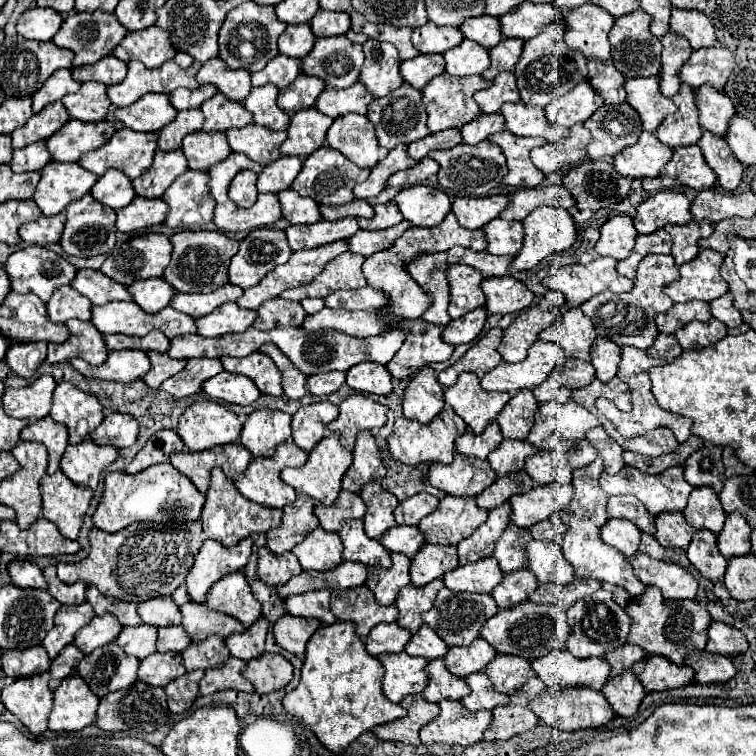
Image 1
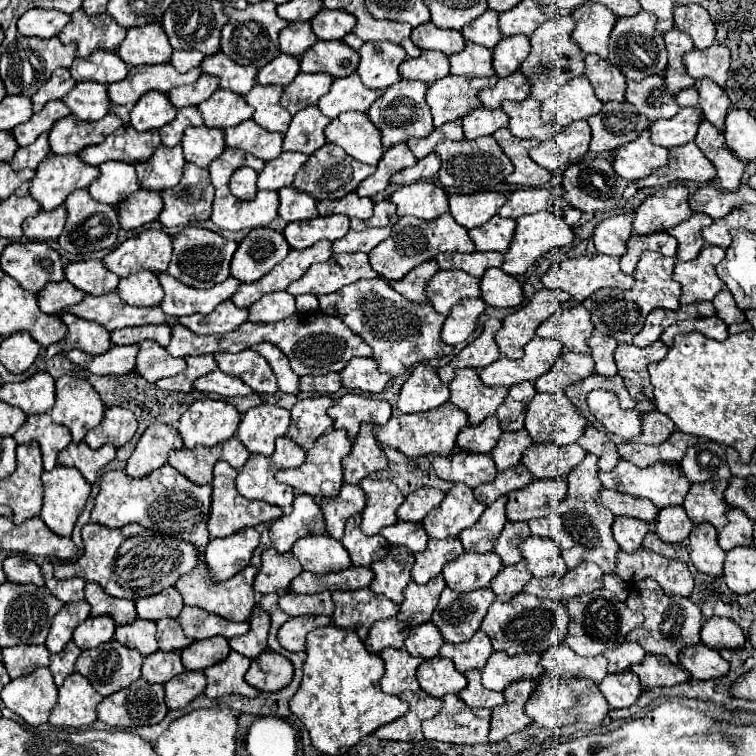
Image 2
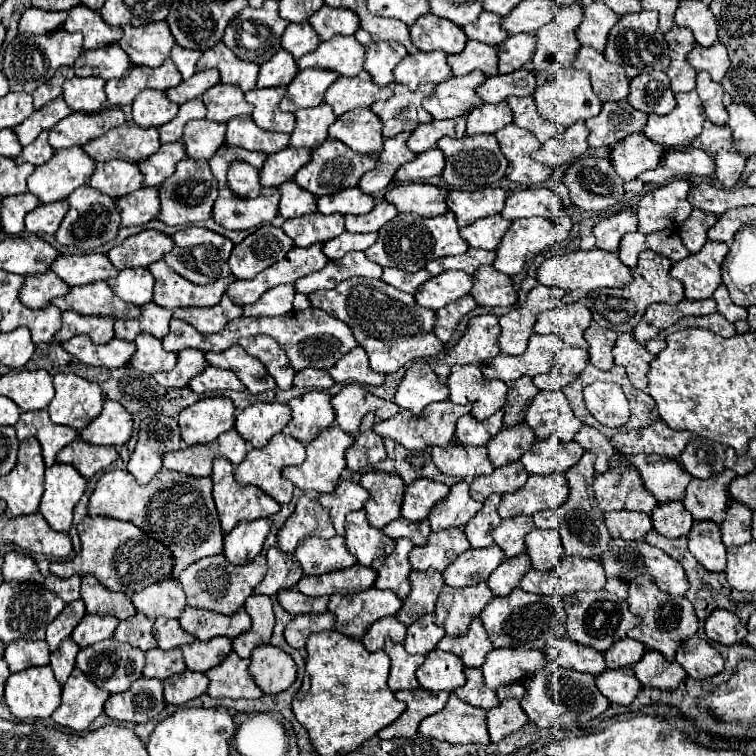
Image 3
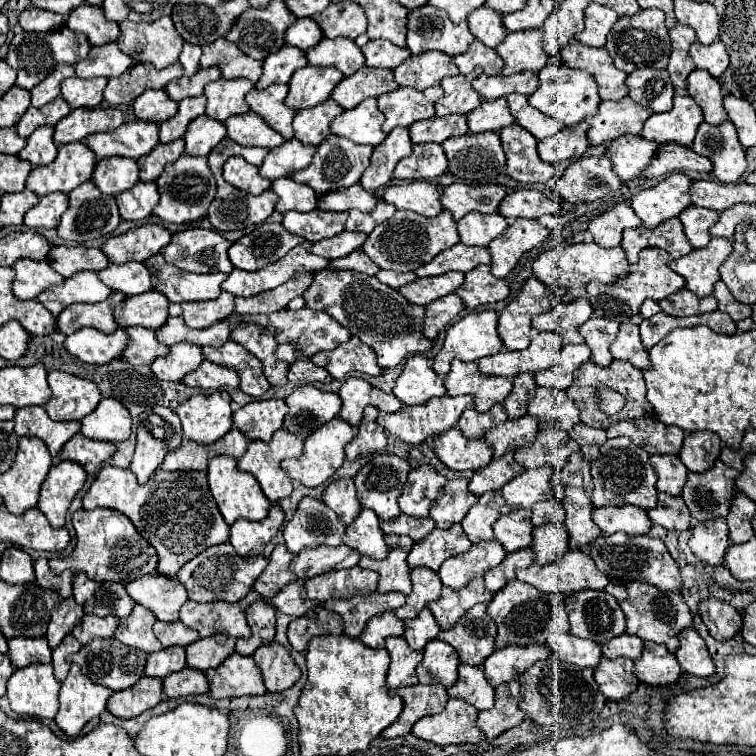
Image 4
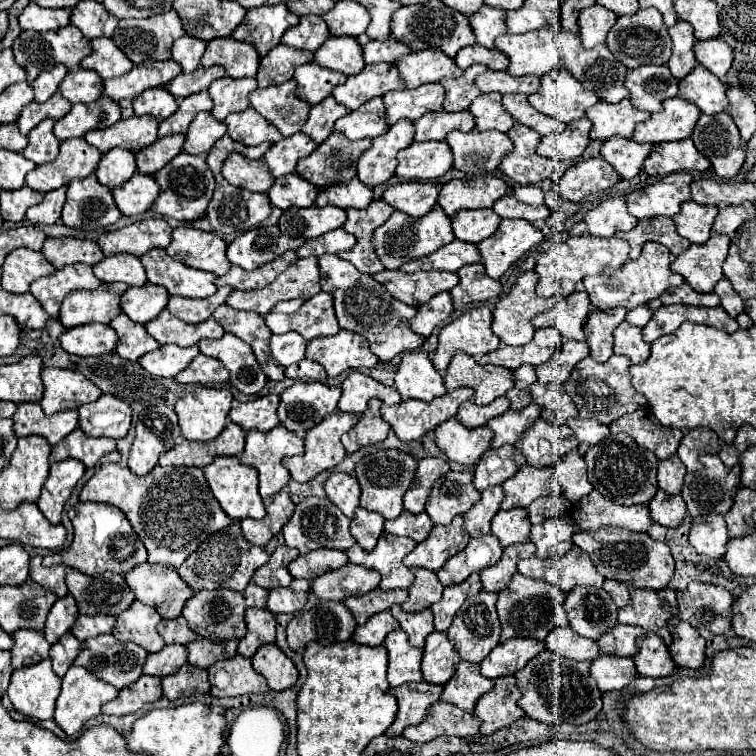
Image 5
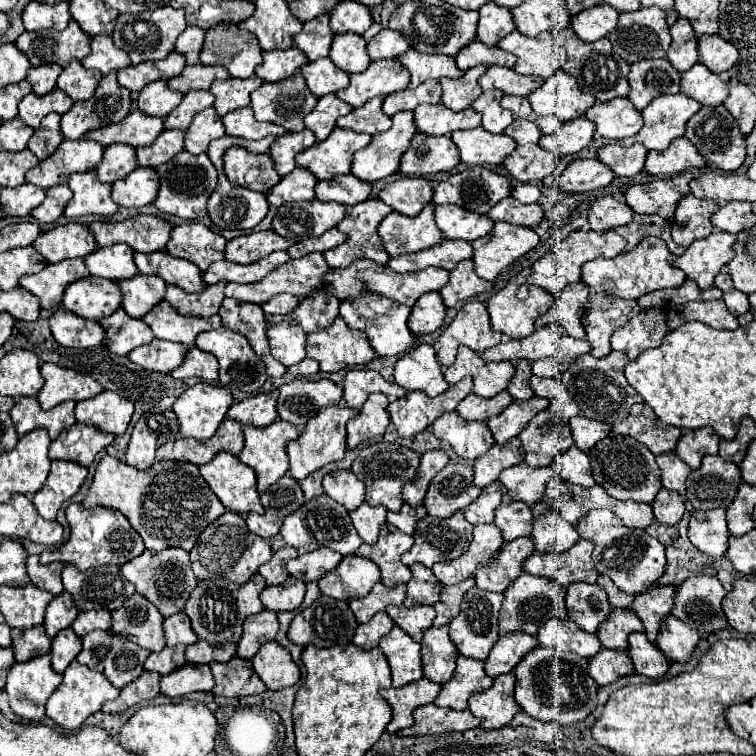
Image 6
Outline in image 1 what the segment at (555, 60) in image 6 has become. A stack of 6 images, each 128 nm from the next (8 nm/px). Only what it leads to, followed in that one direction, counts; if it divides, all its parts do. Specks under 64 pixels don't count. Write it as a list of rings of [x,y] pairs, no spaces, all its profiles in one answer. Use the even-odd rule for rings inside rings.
[[[502,38],[500,44],[496,44],[494,48],[490,48],[490,68],[482,72],[482,76],[492,82],[494,76],[498,76],[504,70],[512,70],[516,66],[516,62],[520,60],[522,54],[522,46],[524,40],[522,38]]]

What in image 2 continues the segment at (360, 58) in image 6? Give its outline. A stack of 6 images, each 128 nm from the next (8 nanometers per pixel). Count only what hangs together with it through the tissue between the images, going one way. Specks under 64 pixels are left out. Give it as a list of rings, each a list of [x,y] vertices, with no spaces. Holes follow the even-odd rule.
[[[318,40],[300,58],[300,68],[302,72],[328,72],[334,78],[344,78],[358,68],[358,60],[358,52],[344,44],[344,40]]]

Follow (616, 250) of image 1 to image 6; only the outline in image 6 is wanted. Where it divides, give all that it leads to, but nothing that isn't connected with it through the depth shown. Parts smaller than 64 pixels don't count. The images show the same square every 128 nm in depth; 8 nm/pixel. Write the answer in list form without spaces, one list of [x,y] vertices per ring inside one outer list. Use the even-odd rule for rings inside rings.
[[[604,196],[592,202],[588,210],[590,228],[596,232],[606,232],[616,226],[624,226],[632,220],[632,208],[626,202],[616,200],[614,196]]]

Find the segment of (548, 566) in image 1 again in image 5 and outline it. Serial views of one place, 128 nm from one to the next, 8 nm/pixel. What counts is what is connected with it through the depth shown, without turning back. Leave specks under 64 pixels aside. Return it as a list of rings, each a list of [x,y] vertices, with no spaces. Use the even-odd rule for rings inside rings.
[[[548,518],[532,526],[530,540],[536,544],[538,558],[564,556],[572,548],[574,526],[566,518]]]

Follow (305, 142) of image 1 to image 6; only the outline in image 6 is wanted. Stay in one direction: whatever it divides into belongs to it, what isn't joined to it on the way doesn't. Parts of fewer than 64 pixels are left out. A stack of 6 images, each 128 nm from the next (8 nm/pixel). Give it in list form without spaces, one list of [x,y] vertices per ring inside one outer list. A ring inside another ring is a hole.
[[[326,94],[318,100],[316,108],[306,116],[304,124],[316,134],[318,140],[324,140],[334,130],[338,116],[344,116],[350,112],[352,112],[350,104],[344,104],[336,94]]]

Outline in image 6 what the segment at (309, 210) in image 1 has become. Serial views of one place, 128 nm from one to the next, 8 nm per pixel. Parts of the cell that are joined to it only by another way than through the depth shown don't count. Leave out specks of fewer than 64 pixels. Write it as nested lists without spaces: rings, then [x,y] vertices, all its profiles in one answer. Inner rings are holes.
[[[298,166],[288,176],[284,176],[280,184],[270,188],[266,198],[272,206],[280,206],[284,202],[294,202],[294,200],[312,200],[316,182],[318,180],[316,176],[312,176],[312,172]]]

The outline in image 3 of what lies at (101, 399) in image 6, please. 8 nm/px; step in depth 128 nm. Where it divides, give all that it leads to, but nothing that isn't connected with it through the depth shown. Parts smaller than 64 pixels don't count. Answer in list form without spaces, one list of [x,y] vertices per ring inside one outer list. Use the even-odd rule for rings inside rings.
[[[104,402],[104,408],[88,428],[80,430],[80,438],[96,446],[122,446],[132,436],[132,416],[122,404]]]

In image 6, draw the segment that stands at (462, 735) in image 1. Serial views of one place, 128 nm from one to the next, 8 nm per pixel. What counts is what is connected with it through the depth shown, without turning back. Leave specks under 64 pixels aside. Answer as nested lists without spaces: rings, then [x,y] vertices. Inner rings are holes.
[[[424,704],[414,712],[414,724],[400,730],[402,736],[422,736],[422,734],[440,734],[440,732],[464,732],[476,728],[480,720],[472,716],[470,710],[448,710],[434,704]]]

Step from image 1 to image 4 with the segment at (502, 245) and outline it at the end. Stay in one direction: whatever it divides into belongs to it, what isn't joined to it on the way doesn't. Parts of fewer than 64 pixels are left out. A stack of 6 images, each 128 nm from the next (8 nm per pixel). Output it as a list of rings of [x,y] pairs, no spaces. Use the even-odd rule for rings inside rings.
[[[470,212],[458,222],[460,242],[468,246],[486,246],[490,240],[500,236],[506,226],[508,220],[496,212],[494,214]]]

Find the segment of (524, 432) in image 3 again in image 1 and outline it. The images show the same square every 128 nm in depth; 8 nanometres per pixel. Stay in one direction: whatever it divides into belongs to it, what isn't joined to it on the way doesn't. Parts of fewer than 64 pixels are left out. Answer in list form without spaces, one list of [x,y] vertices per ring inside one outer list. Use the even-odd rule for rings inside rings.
[[[504,440],[494,452],[490,452],[488,462],[498,476],[516,472],[524,468],[528,456],[532,456],[536,448],[526,440]]]

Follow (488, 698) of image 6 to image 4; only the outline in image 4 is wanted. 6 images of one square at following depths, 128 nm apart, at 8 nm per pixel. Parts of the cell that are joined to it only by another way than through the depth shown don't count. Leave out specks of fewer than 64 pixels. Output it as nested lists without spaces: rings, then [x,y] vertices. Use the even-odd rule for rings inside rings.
[[[516,680],[500,684],[500,688],[496,688],[496,702],[494,708],[490,710],[482,710],[478,712],[478,728],[484,730],[486,738],[496,738],[500,736],[504,730],[518,726],[524,720],[524,712],[518,708],[520,702],[520,684]]]

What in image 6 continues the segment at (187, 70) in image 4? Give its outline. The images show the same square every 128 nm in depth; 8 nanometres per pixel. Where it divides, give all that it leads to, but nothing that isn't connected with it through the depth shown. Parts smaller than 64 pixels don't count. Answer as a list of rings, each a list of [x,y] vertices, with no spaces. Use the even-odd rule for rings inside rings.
[[[186,26],[186,30],[180,34],[176,42],[176,50],[186,56],[186,64],[196,64],[202,42],[204,42],[204,30],[196,26]]]

